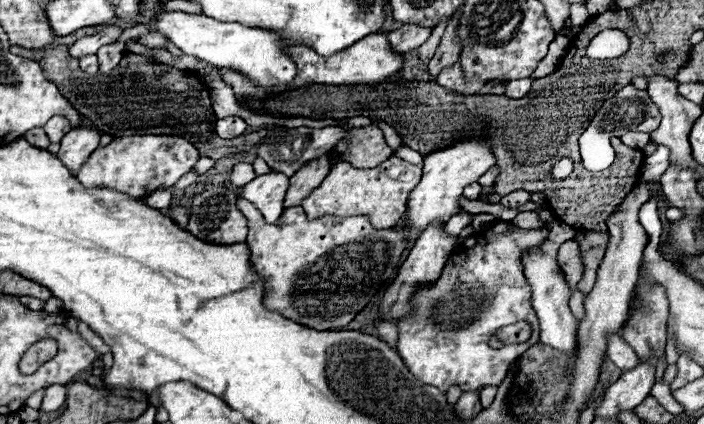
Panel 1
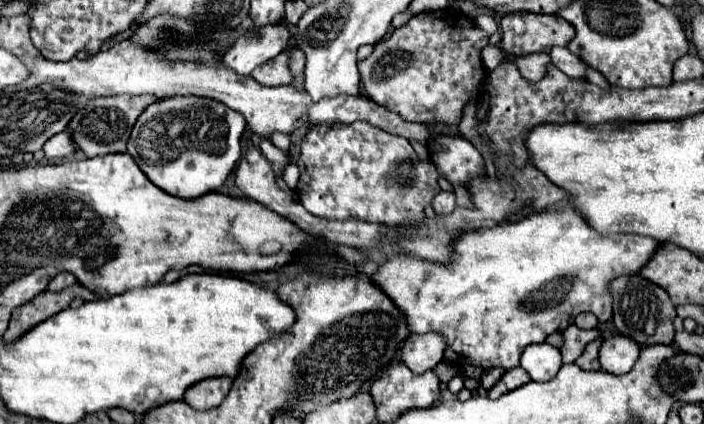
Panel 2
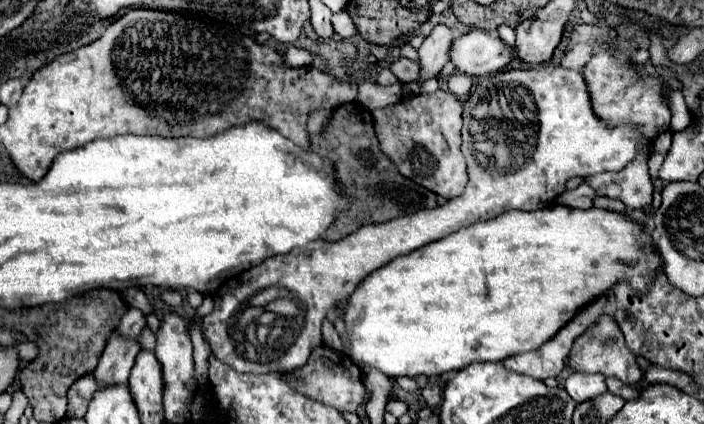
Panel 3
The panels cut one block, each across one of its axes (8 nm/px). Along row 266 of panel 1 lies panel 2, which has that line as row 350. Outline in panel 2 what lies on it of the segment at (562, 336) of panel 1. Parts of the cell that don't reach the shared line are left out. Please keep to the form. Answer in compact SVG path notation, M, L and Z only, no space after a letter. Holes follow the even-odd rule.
M542 342L542 344L530 344L526 346L520 366L530 374L536 382L546 382L554 378L562 366L560 350Z

